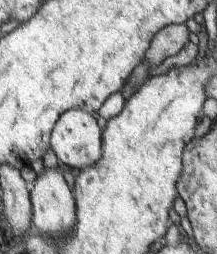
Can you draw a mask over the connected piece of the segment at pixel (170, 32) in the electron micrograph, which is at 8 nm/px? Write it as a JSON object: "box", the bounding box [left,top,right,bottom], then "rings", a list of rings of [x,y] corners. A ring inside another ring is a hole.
{"box":[146,24,188,68],"rings":[[[184,24],[165,26],[153,36],[150,49],[147,50],[146,62],[150,63],[152,68],[161,67],[169,56],[179,54],[183,44],[188,41],[187,33]]]}

